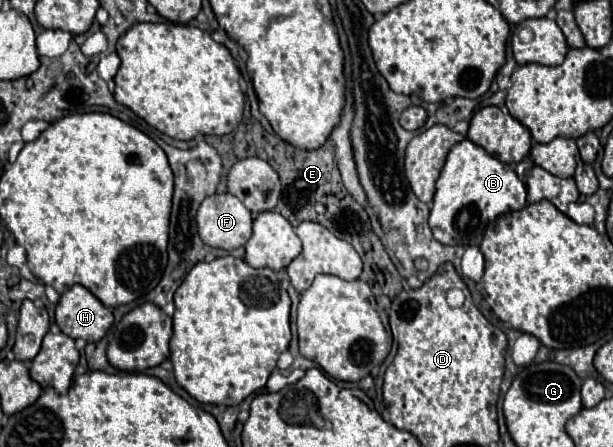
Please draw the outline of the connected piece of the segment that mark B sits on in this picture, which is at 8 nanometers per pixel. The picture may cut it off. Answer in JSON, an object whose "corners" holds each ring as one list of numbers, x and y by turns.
{"corners":[[468,138,458,142,442,168,436,182,436,194,430,208,428,224,432,234,442,244,460,246,480,246,488,222,510,210,522,210,526,206,526,186,518,180,516,172,490,156,480,146,472,144]]}

